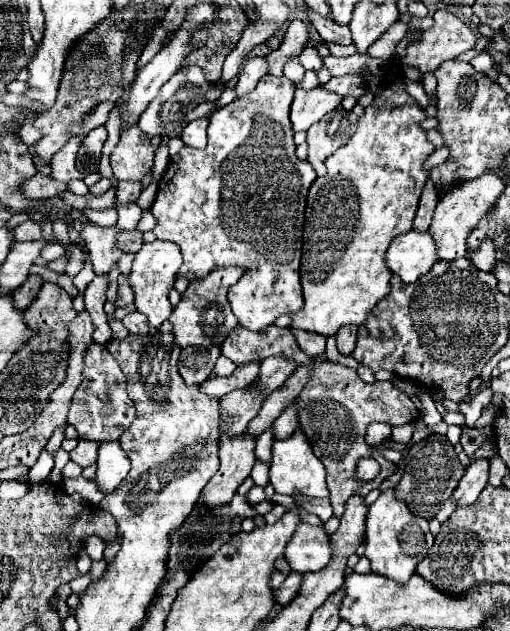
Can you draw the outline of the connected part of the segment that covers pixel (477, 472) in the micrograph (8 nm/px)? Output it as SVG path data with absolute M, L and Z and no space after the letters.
M476 459L472 461L472 465L466 469L458 489L452 493L458 501L458 505L470 505L478 499L480 491L486 487L488 483L488 459Z

